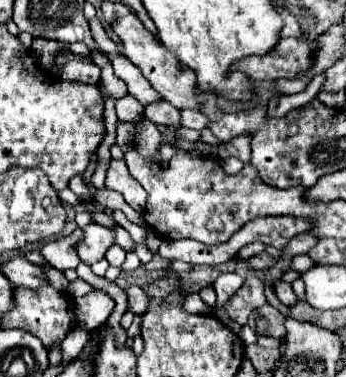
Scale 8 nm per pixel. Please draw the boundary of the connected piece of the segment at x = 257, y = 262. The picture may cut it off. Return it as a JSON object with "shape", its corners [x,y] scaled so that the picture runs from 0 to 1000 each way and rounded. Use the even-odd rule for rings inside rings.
{"shape":[[[740,674],[740,679],[728,679],[728,684],[717,684],[711,690],[711,700],[717,700],[717,711],[728,711],[728,716],[769,716],[769,711],[780,711],[786,700],[792,700],[798,690],[780,679],[780,674]]]}

